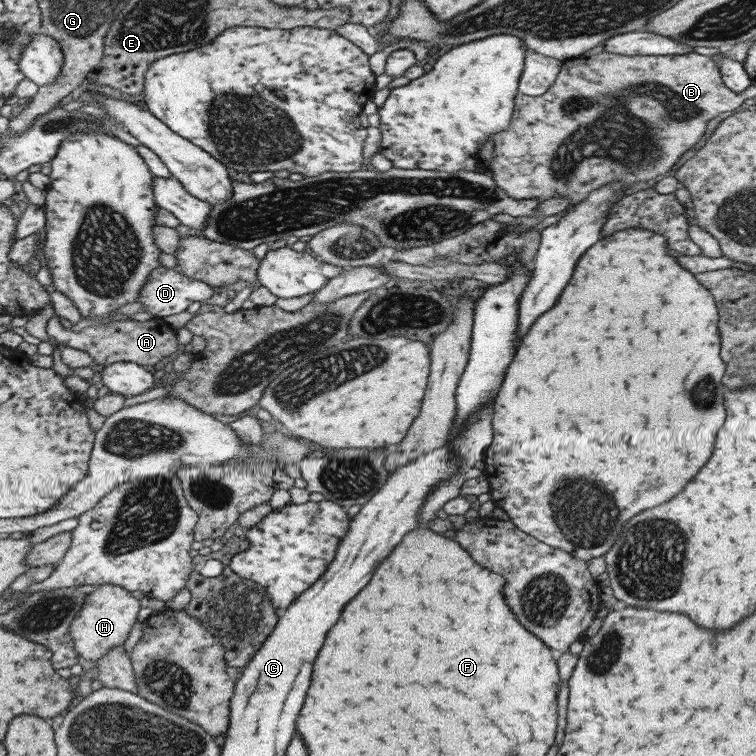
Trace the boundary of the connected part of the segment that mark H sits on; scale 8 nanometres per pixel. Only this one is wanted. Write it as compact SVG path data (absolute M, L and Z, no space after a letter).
M111 584L95 585L94 592L86 597L85 604L69 624L68 633L75 653L85 660L95 661L112 649L121 647L127 640L127 634L136 621L139 610L138 600L123 588Z

